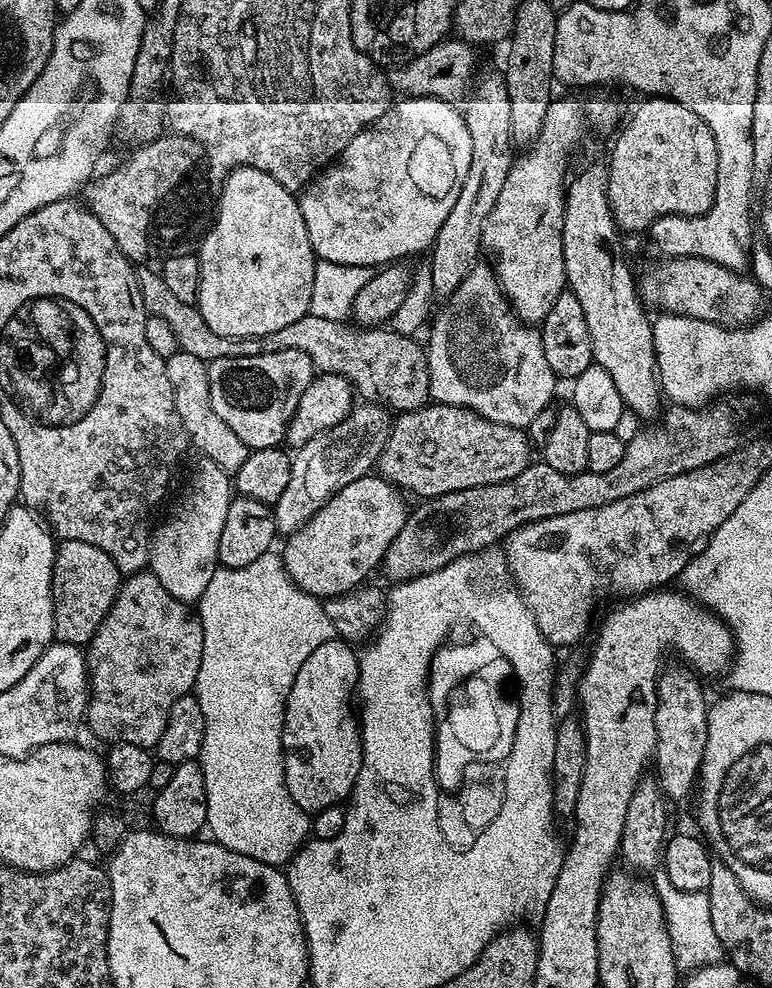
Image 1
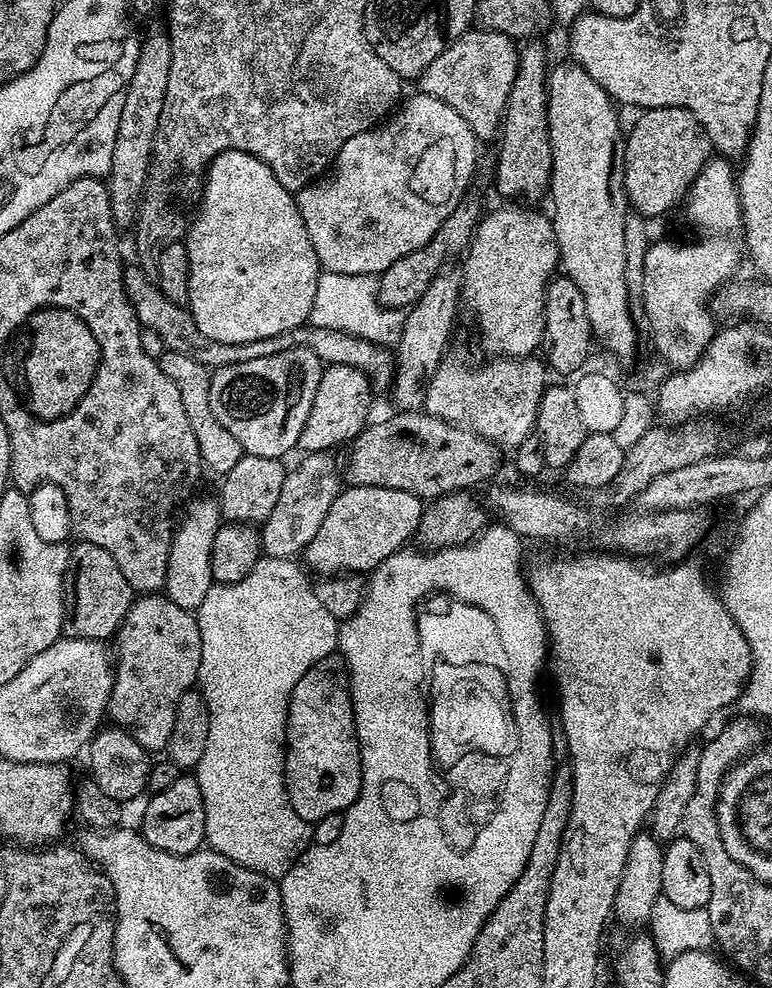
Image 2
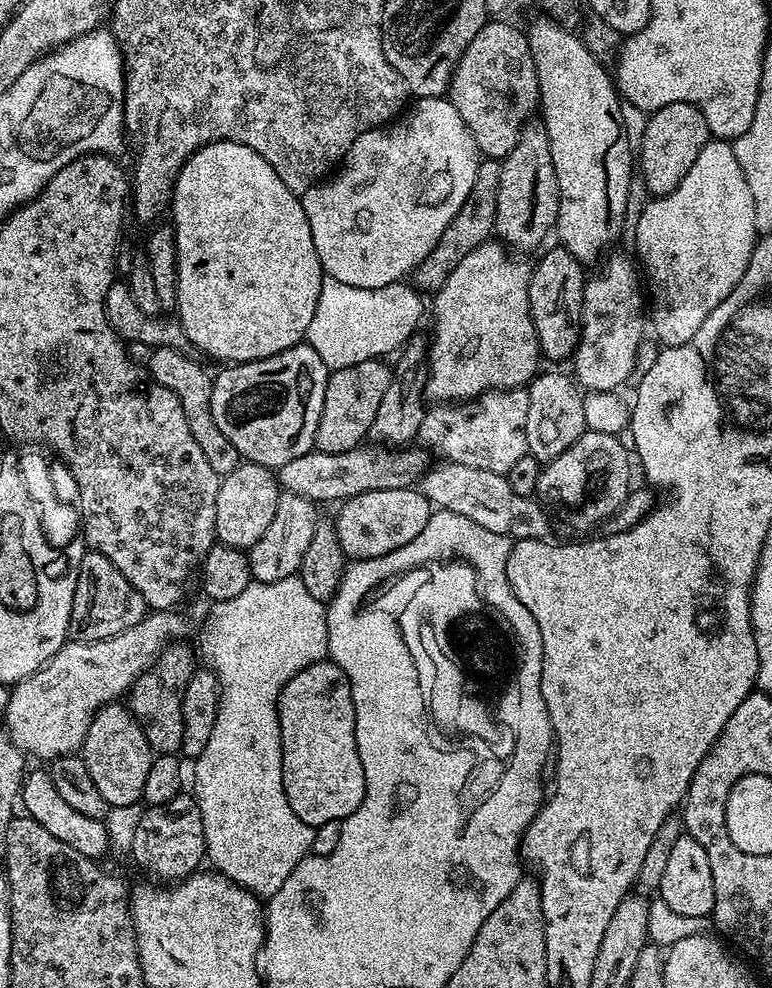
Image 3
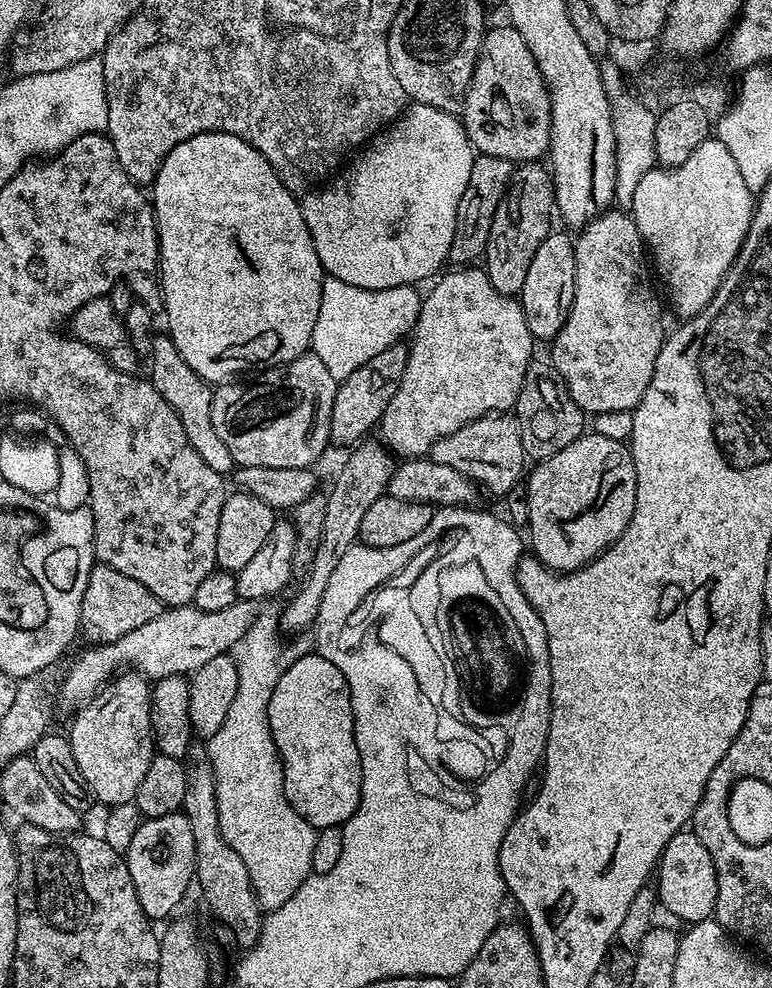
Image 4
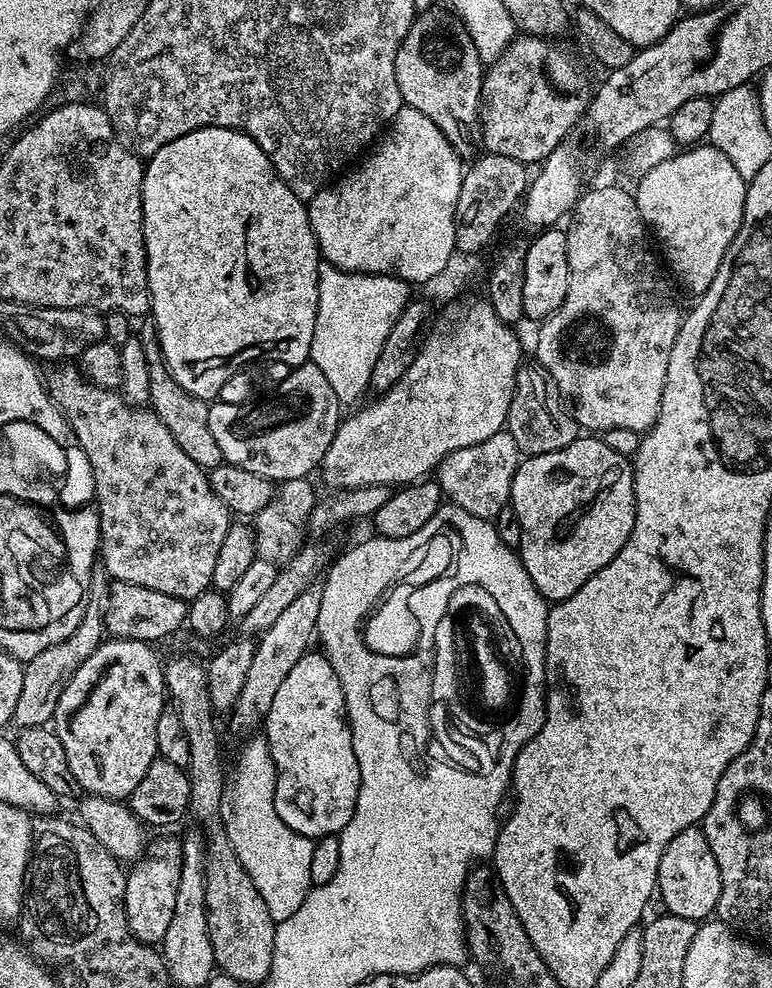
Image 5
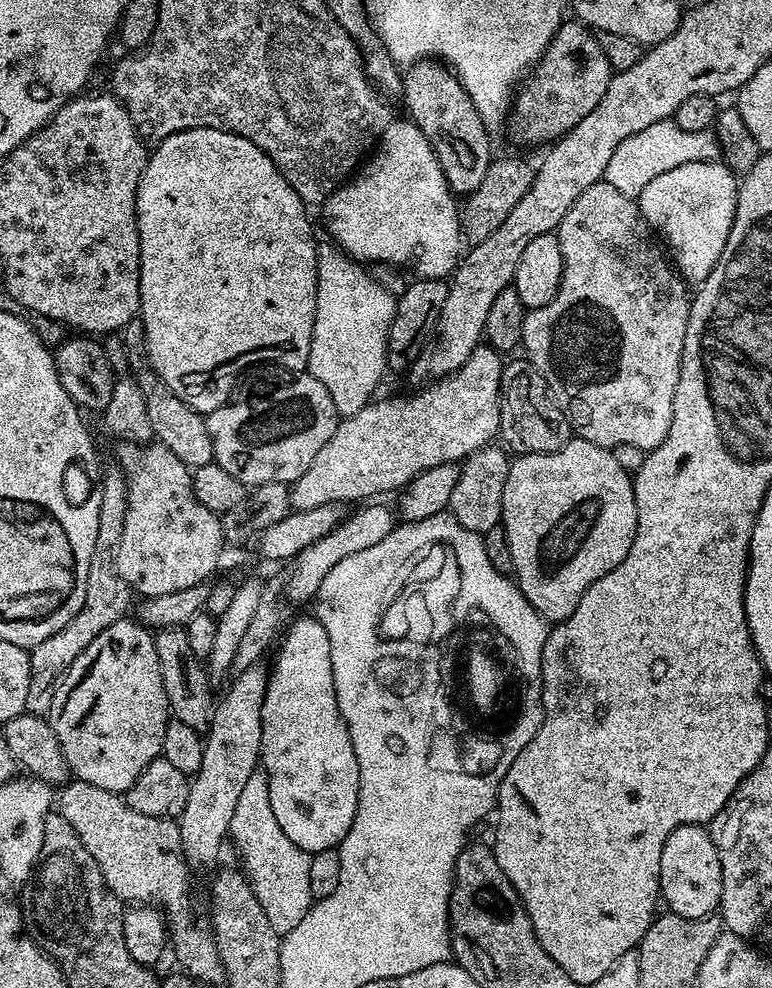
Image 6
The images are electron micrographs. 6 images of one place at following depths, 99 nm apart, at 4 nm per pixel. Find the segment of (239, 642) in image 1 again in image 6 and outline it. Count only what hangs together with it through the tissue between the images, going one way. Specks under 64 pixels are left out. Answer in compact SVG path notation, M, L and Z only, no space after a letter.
M257 770L250 776L246 784L246 790L242 790L242 795L238 798L234 814L231 815L231 826L229 835L234 840L238 852L242 858L241 867L249 880L253 893L257 896L258 902L266 912L267 918L279 934L294 930L302 918L306 918L308 909L314 903L314 897L310 890L310 862L311 853L296 846L278 825L278 820L274 817L274 810L270 807L270 794L268 778L262 770Z

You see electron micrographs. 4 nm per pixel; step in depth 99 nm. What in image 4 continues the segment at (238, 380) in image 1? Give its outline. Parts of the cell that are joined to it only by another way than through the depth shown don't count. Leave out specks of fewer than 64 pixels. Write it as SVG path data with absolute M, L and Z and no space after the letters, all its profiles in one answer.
M305 354L294 358L289 364L272 366L263 373L257 384L248 384L243 388L240 384L232 384L236 382L224 382L213 391L212 394L212 417L214 418L214 430L218 430L218 438L222 438L222 442L226 442L226 446L230 449L233 465L245 468L246 466L286 466L287 468L312 468L315 460L324 452L324 447L329 447L330 441L330 410L334 410L334 398L336 397L337 380L330 378L330 370L326 370L326 366L322 366L319 358L311 354Z

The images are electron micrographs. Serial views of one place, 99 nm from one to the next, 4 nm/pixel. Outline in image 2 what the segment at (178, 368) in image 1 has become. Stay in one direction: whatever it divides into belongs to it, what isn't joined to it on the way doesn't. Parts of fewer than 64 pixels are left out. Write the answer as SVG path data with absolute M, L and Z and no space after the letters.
M164 351L158 361L162 374L178 386L178 394L182 394L182 406L186 409L186 418L190 421L190 430L194 430L194 438L198 438L198 450L200 451L200 463L217 474L223 474L234 470L234 465L246 455L243 446L214 418L214 409L210 407L210 382L212 372L202 362L194 362L194 358L186 358L186 354Z

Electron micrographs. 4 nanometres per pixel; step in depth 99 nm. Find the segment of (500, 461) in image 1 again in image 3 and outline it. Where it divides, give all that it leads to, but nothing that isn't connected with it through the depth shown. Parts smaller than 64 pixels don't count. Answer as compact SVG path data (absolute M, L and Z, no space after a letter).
M420 446L401 447L393 451L396 452L393 456L388 452L375 452L368 447L352 448L342 454L330 454L319 450L302 454L302 458L294 458L294 462L286 462L279 468L280 487L284 492L304 496L313 502L321 502L320 500L343 502L370 490L407 488L415 485L430 464L429 453Z

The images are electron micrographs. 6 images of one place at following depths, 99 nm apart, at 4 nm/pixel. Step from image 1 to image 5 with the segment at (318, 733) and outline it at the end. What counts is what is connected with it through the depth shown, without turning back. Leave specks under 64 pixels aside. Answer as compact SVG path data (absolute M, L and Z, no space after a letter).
M309 650L294 662L290 674L286 674L274 702L270 702L268 717L262 722L262 736L267 741L277 770L274 790L274 807L290 830L311 838L338 834L350 822L358 802L360 771L358 758L354 758L352 730L344 711L344 695L338 682L338 674L328 657L320 650Z

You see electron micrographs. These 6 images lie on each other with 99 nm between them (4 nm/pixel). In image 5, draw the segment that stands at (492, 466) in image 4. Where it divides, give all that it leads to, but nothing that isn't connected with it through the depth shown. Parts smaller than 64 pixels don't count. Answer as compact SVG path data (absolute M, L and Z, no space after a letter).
M502 430L486 438L486 442L454 450L436 469L434 479L439 484L441 493L451 503L478 518L495 521L499 511L510 504L514 474L521 459L522 453L514 438L506 430Z

